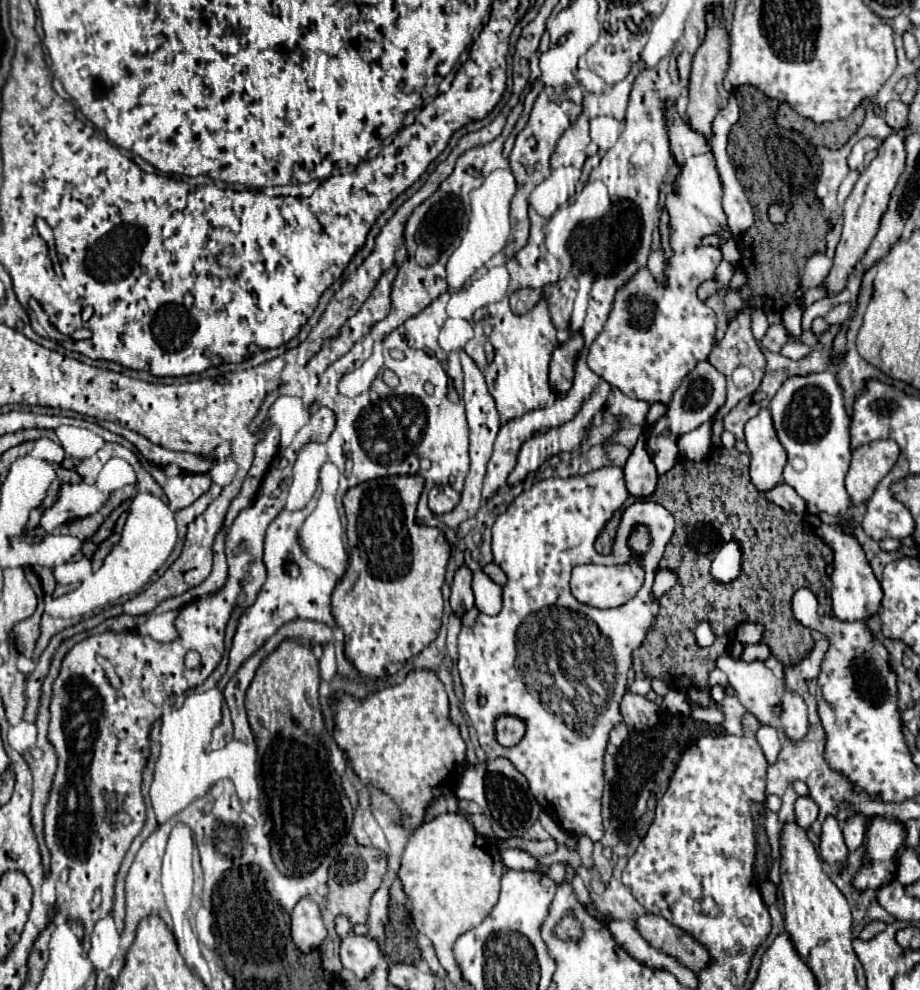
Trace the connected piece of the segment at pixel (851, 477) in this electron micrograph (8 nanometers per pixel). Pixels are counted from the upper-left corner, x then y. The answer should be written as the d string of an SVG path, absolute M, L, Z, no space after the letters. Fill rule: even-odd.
M892 439L872 441L852 451L852 465L846 475L846 491L852 505L860 505L874 493L882 477L898 459L898 445Z

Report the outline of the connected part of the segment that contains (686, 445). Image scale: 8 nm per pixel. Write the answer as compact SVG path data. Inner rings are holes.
M708 421L680 437L678 448L684 457L700 463L710 453L710 431L713 421Z

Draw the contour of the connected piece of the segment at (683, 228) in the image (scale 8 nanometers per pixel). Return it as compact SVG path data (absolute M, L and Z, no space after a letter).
M666 99L666 129L670 139L670 151L674 163L678 163L680 173L674 181L672 189L666 193L666 209L670 215L670 249L672 255L664 267L664 283L658 283L654 275L642 267L638 269L614 295L614 305L608 315L608 321L602 333L590 347L588 367L612 386L619 388L625 395L648 401L648 403L664 403L668 405L672 393L680 387L682 379L696 367L698 361L706 361L714 343L716 343L716 313L698 299L698 287L704 281L716 279L716 267L722 261L722 251L718 247L698 247L706 235L730 235L728 219L722 209L722 181L716 169L716 159L710 143L698 135L698 131L690 131L690 123L676 109L672 99Z

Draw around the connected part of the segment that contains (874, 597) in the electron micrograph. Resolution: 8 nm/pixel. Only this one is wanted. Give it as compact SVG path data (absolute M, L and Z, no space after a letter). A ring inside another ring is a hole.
M822 523L816 529L816 535L834 549L834 573L832 573L832 611L838 619L842 621L858 621L858 619L868 619L880 609L880 599L882 599L882 587L878 579L874 577L864 551L860 549L856 537L850 531L850 525L826 525Z

